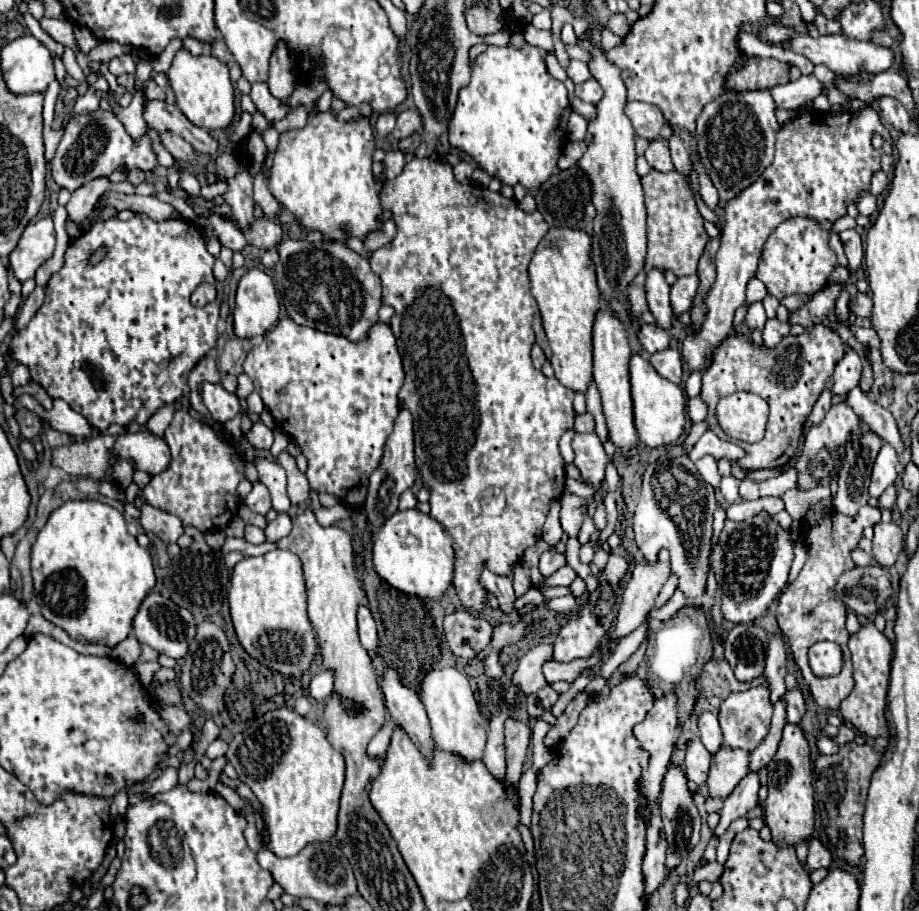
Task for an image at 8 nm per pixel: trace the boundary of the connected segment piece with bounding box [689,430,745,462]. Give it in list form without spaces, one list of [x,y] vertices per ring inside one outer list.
[[[707,430],[707,432],[699,438],[697,444],[693,446],[693,450],[689,452],[689,458],[695,462],[695,460],[699,460],[701,456],[707,456],[707,454],[713,456],[715,460],[721,460],[721,458],[737,460],[737,458],[745,456],[745,452],[743,452],[737,444],[719,440],[711,430]]]

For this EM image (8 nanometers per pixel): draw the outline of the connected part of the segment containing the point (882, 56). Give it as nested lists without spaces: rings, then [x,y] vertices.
[[[769,24],[763,28],[763,40],[773,42],[773,44],[787,44],[793,52],[807,56],[813,64],[825,64],[833,74],[841,76],[841,78],[853,78],[857,76],[861,70],[867,74],[881,74],[885,70],[889,70],[893,66],[895,60],[895,52],[891,48],[885,48],[881,44],[875,42],[861,42],[861,40],[853,40],[847,36],[819,36],[819,38],[811,38],[809,34],[799,34],[791,28],[785,28],[781,24]]]

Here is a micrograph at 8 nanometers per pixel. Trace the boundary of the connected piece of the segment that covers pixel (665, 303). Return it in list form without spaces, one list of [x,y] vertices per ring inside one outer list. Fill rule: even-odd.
[[[655,270],[647,274],[647,302],[649,302],[649,310],[655,316],[657,324],[665,330],[669,330],[673,326],[673,308],[669,302],[669,284],[665,282],[663,272]]]

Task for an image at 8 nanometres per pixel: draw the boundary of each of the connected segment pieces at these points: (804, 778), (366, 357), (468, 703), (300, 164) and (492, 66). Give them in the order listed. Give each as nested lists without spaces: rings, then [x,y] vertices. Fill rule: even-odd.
[[[785,724],[783,738],[777,754],[767,766],[769,772],[769,794],[765,800],[765,824],[771,828],[773,840],[777,844],[799,844],[811,838],[815,798],[813,798],[813,778],[811,778],[811,758],[809,742],[799,724]]]
[[[283,318],[263,342],[249,350],[243,372],[253,380],[275,424],[299,442],[309,468],[307,480],[315,492],[327,492],[341,502],[363,506],[367,476],[379,466],[383,444],[399,414],[399,390],[405,378],[401,354],[387,322],[377,322],[359,342],[319,332]]]
[[[453,666],[429,668],[421,682],[421,700],[431,722],[433,740],[439,748],[443,748],[445,752],[455,752],[465,760],[483,758],[483,750],[487,742],[487,728],[485,728],[487,722],[479,712],[479,706],[475,702],[475,696],[471,692],[465,674],[461,674]]]
[[[331,110],[309,114],[305,128],[281,132],[273,154],[269,190],[281,206],[295,214],[305,230],[319,230],[323,232],[325,240],[345,240],[347,236],[357,236],[363,240],[371,230],[381,228],[377,222],[377,216],[381,214],[379,192],[371,174],[373,150],[375,136],[369,118],[359,118],[357,122],[341,122]],[[341,226],[347,226],[347,230],[343,232]]]
[[[511,44],[507,46],[487,46],[487,50],[483,54],[479,54],[475,60],[473,60],[473,66],[471,66],[471,82],[459,90],[459,100],[457,100],[457,106],[455,106],[455,112],[453,112],[453,118],[449,122],[449,142],[453,148],[469,154],[489,176],[493,178],[499,178],[503,184],[509,184],[509,186],[515,186],[515,184],[523,184],[527,190],[531,188],[537,188],[539,184],[543,184],[543,180],[547,180],[549,176],[553,176],[555,172],[559,172],[557,168],[557,160],[561,156],[561,148],[563,148],[563,142],[567,140],[567,116],[571,114],[571,106],[569,106],[569,96],[567,96],[567,88],[563,82],[551,78],[551,74],[547,72],[547,66],[545,66],[545,50],[541,50],[539,46],[531,46],[531,44],[523,44],[521,48],[513,48]]]

